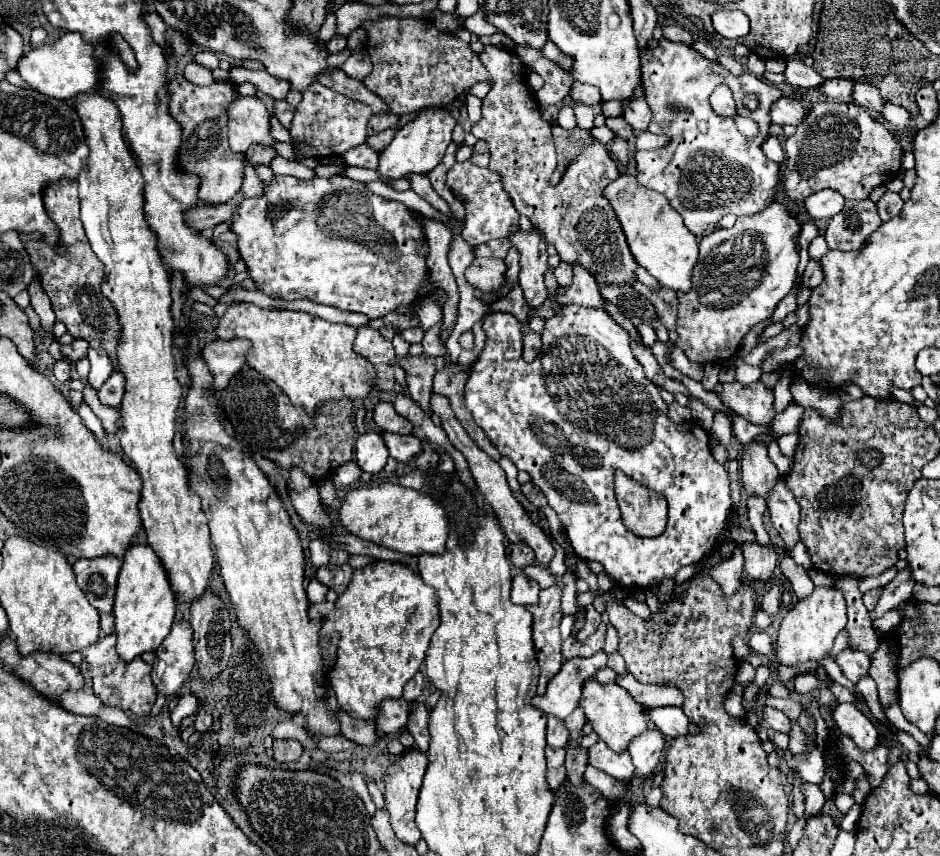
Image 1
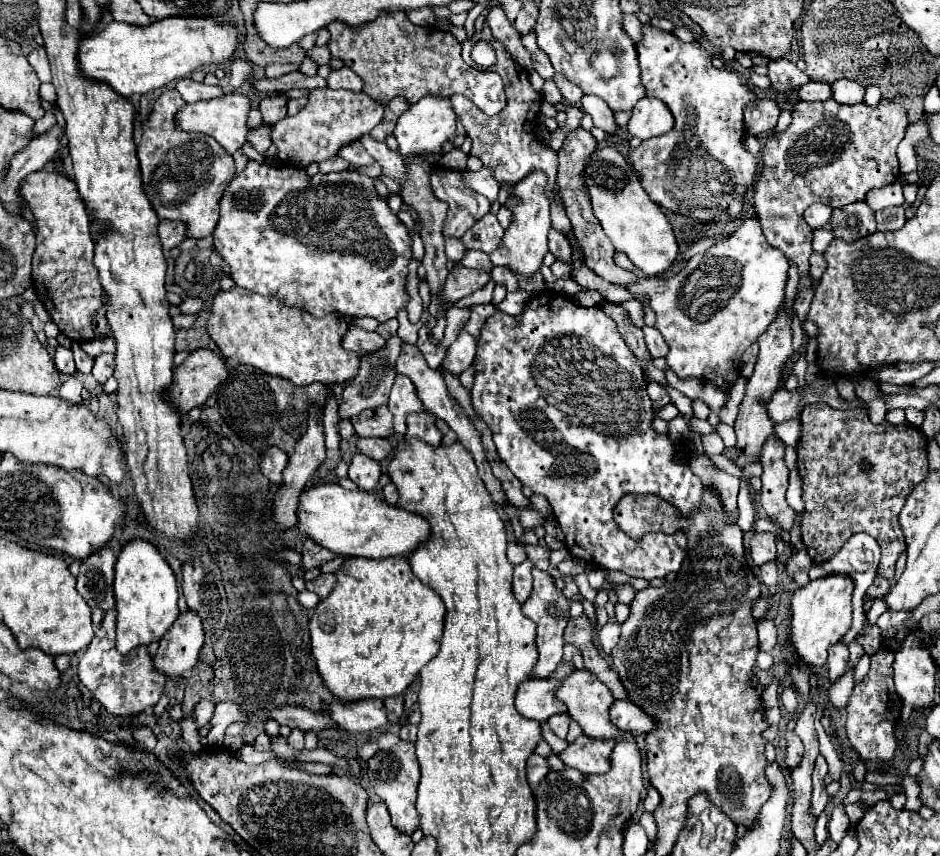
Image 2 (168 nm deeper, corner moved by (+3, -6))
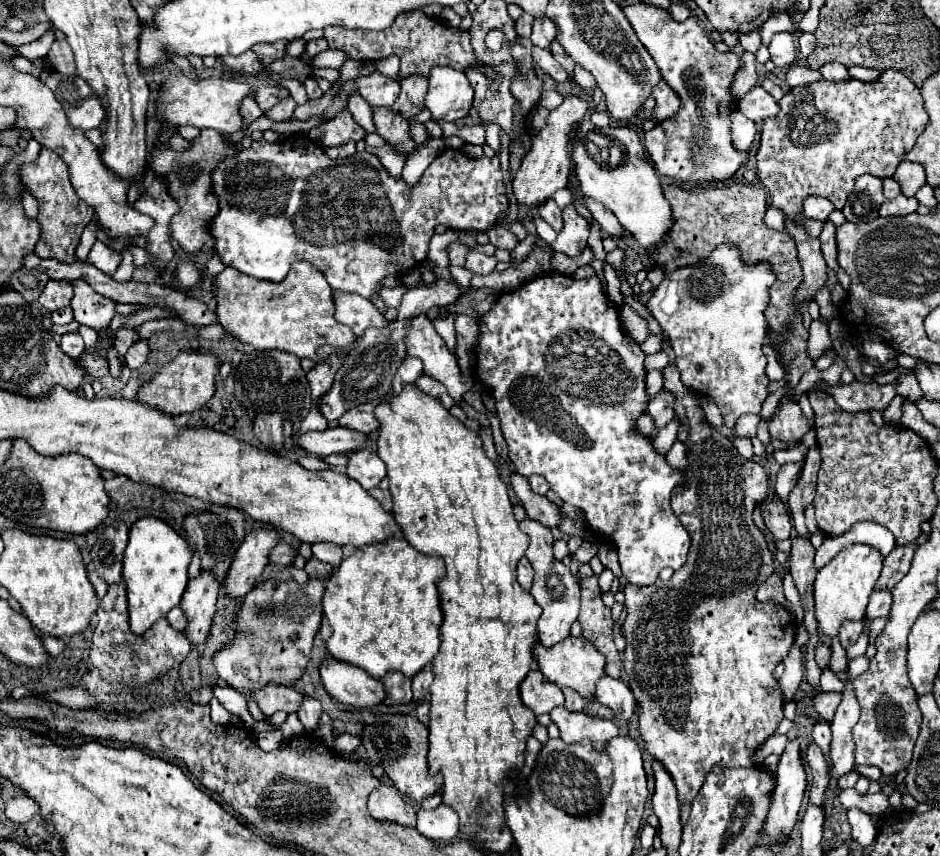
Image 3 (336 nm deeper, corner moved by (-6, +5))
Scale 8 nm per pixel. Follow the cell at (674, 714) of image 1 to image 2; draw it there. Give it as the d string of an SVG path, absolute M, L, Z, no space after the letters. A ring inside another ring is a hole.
M615 701L611 709L611 721L621 731L637 731L637 733L649 733L657 729L657 721L647 715L639 705L633 701Z

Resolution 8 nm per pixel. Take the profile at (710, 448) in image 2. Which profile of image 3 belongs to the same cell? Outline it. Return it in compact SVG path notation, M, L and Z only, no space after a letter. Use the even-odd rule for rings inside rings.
M718 246L706 262L676 270L670 278L664 278L644 304L670 338L682 382L712 398L730 430L742 414L760 414L762 402L768 396L762 346L768 336L764 310L770 300L768 288L772 282L770 266L764 262L754 268L744 266L736 246Z

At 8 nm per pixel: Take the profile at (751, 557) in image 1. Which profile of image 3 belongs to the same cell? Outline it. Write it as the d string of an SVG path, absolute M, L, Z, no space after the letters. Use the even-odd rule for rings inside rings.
M762 500L758 504L760 508L760 516L764 520L764 524L772 530L776 540L784 540L790 538L792 532L792 522L790 522L790 514L784 502L780 500Z

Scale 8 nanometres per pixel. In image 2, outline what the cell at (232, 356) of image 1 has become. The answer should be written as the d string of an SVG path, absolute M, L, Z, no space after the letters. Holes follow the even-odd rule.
M195 349L173 369L169 401L179 413L187 413L189 409L203 405L227 375L229 367L221 355L211 349Z

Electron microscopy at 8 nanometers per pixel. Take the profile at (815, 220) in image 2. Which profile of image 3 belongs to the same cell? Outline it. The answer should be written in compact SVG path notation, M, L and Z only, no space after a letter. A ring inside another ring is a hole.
M808 196L802 206L804 206L804 216L806 216L806 218L810 218L810 220L820 220L820 222L828 220L830 212L834 210L832 202L826 200L826 198L822 198L822 196Z

